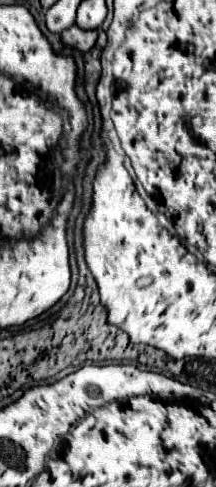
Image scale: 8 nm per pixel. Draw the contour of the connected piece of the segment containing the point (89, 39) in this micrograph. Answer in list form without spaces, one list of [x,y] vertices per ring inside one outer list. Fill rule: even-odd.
[[[73,24],[71,28],[61,32],[61,38],[65,44],[79,48],[81,52],[89,52],[95,46],[97,40],[97,30],[83,30],[77,24]]]

